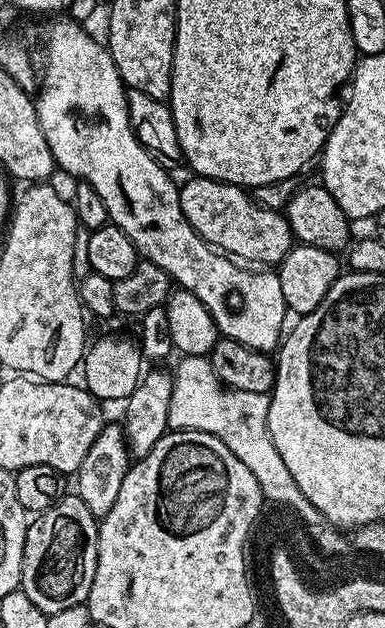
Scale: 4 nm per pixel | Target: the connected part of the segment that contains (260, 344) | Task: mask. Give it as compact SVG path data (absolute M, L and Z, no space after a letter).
M70 17L56 19L59 20L47 31L47 68L41 71L35 99L41 133L45 133L45 141L49 141L56 168L76 175L76 180L97 189L101 201L105 201L108 220L129 236L142 258L161 265L182 290L191 291L199 298L219 326L220 336L258 351L274 352L285 334L283 322L289 318L278 274L271 269L255 270L240 265L234 258L213 249L192 229L179 204L179 187L167 176L170 175L168 168L162 167L131 132L127 91L110 50L100 40L99 44L83 28L86 26L82 22Z

